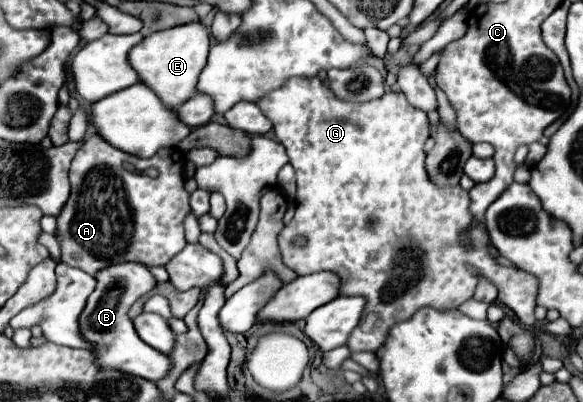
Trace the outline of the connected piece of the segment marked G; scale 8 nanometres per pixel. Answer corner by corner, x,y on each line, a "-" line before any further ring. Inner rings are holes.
317,77
315,79
293,79
291,83
287,83
287,87
279,89
279,91
271,91
271,95
265,97
265,99
261,99
257,105
271,119
273,129
275,129
275,137
287,149
289,163
293,165
295,175
297,175
297,197
295,197
297,211
295,211
295,217
291,219
291,223
287,223
283,227
283,231
279,233
279,247
281,247
283,263
287,267
291,267
297,275
309,275
309,273
317,273
317,271
333,271
333,273
341,275
341,283
343,283
341,285
341,295
363,295
367,299
367,305
365,305
365,311
363,311
363,319
353,329
353,333
349,335
349,341
347,341
347,345
349,345
351,351
377,351
383,345
389,327
395,325
397,321
409,319
421,307
457,309
463,301
467,301
467,299
473,297
477,277
493,279
493,283
499,289
497,301
503,303
503,305
507,305
509,309
513,309
522,326
532,329
535,328
537,322
535,321
533,311
535,311
535,289
539,289
539,279
535,275
527,273
527,271
499,265
495,261
495,257
489,255
491,241
489,241
489,233
487,233
487,229
483,225
477,225
475,229
471,229
471,239
475,243
475,247
471,251
467,251
467,249
463,249
459,245
459,231
465,229
465,227
469,227
471,221
473,221
473,215
469,211
469,193
461,185
435,185
435,183
431,183
431,179
427,175
427,169
425,169
425,153
423,153
423,145
429,139
429,119
427,119
427,115
421,109
411,107
409,101
405,99
405,95
401,91
389,91
383,97
373,99
373,101
367,101
367,103
347,103
347,101
337,99
331,93
331,89
325,87
-
297,237
303,237
305,239
305,245
303,247
297,247
295,245
295,239
-
399,277
419,277
419,279
415,279
415,281
403,281

